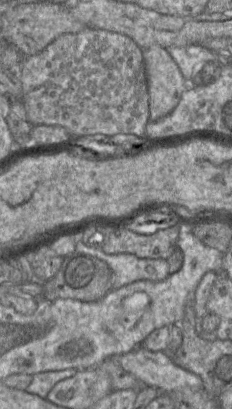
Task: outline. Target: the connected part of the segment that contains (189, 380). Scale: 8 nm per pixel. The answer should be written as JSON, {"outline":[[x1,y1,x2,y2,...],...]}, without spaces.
{"outline":[[138,346,112,359,142,385,154,387,161,393,182,388,203,389,201,378,177,366,167,352,153,352]]}

